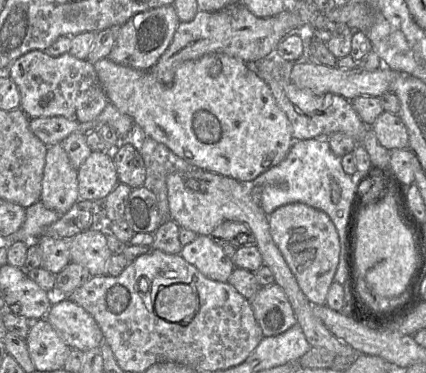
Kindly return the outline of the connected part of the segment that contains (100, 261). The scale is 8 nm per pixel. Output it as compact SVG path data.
M94 227L78 233L69 241L70 259L86 267L92 276L106 275L113 254L107 244L107 230Z

